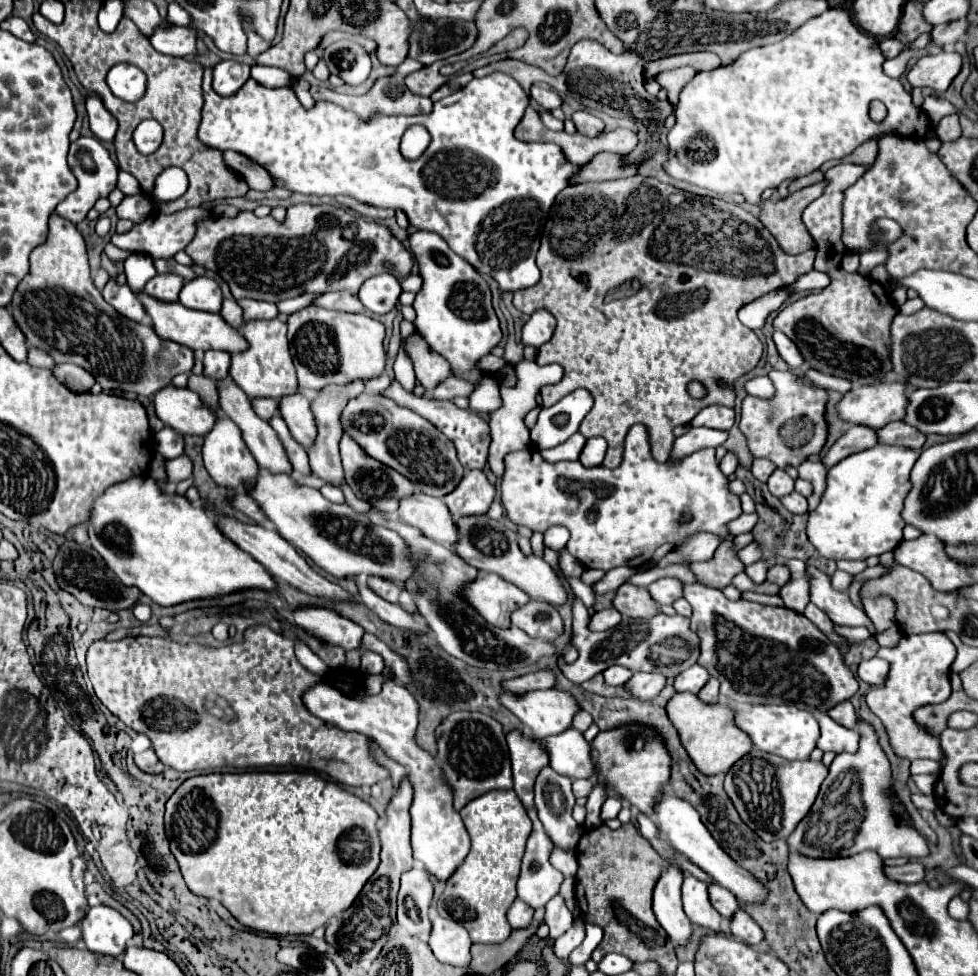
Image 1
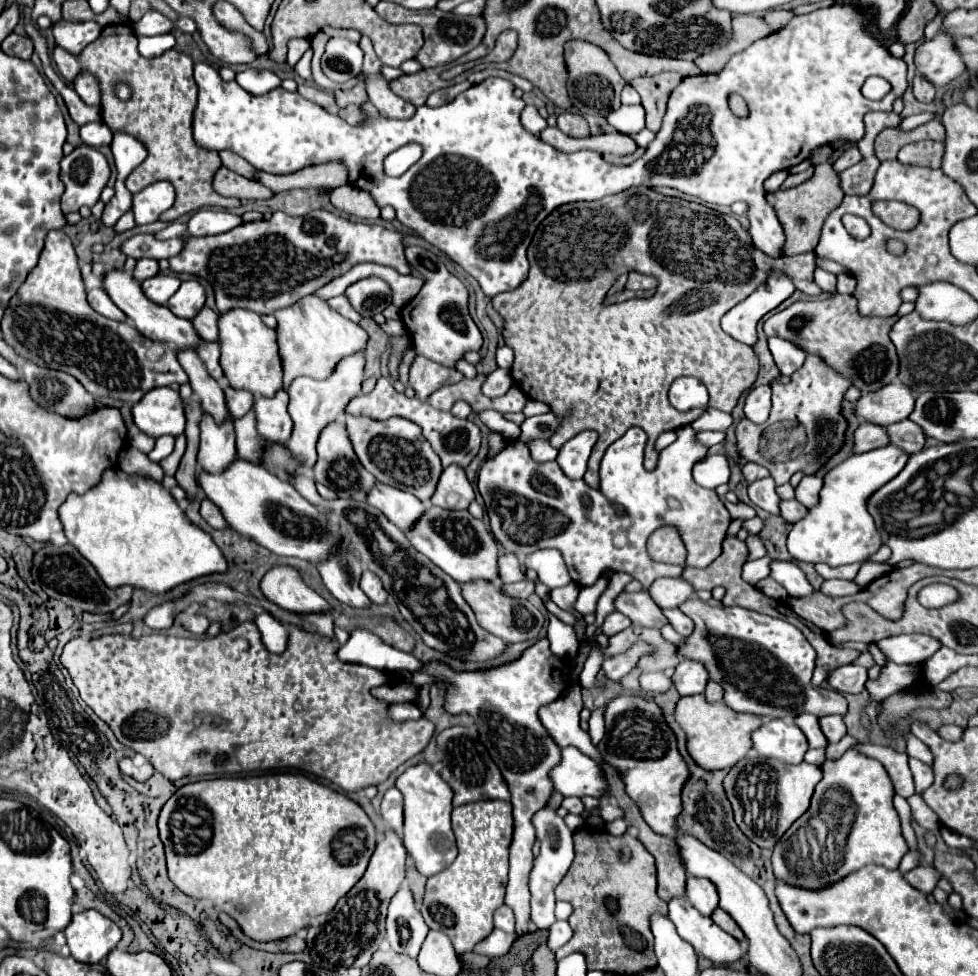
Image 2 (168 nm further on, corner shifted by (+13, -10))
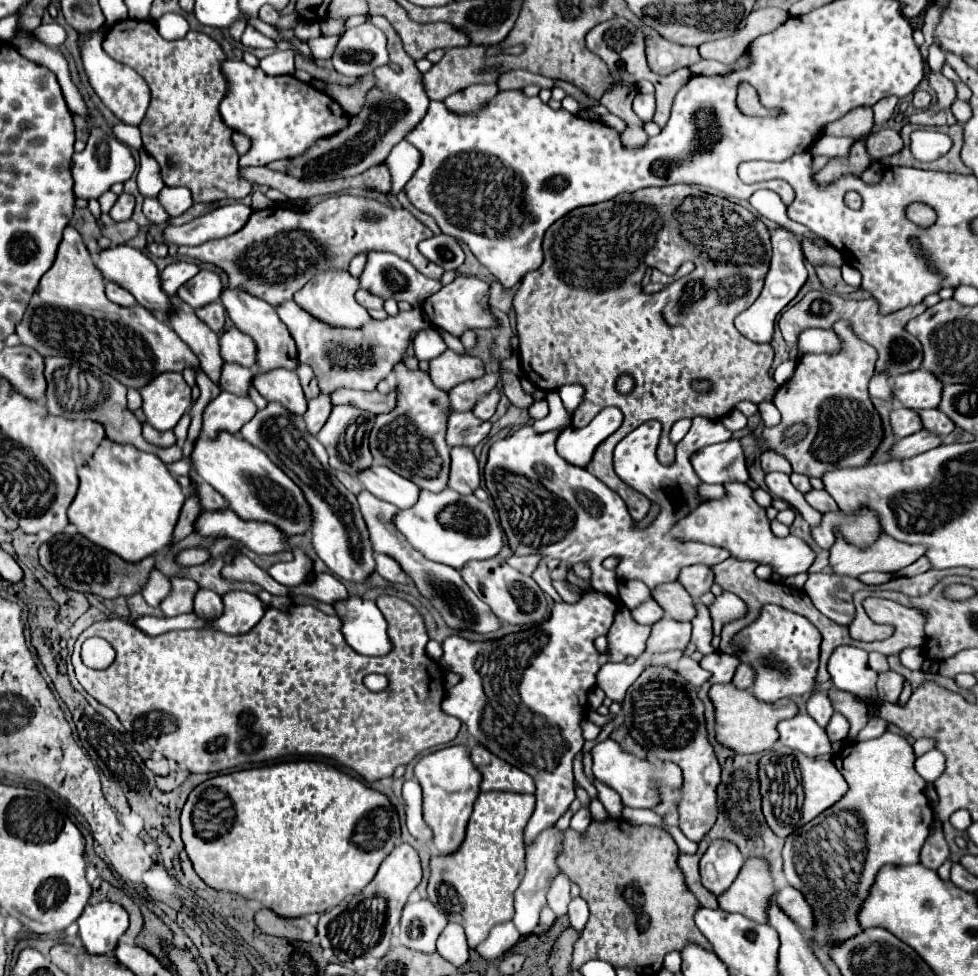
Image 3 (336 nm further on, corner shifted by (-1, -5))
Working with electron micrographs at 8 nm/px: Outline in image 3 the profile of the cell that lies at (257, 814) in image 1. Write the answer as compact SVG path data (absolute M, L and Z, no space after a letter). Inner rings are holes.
M300 760L300 762L280 762L274 766L262 766L262 768L248 768L248 770L238 770L232 774L222 774L216 778L210 778L196 786L188 802L184 804L182 810L182 840L186 846L186 852L194 864L196 874L212 888L226 888L230 892L236 892L248 900L258 900L266 908L272 908L280 916L296 918L296 916L306 916L312 912L326 912L328 908L336 906L346 898L348 894L358 894L378 872L382 860L392 852L396 846L396 840L400 840L400 818L396 808L390 804L388 796L382 792L368 788L364 782L356 780L354 776L338 770L336 766L328 766L324 762L314 762L314 760Z

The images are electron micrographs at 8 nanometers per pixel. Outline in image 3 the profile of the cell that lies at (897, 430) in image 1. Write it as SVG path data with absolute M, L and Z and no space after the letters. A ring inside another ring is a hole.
M938 408L922 410L920 418L924 422L924 428L930 430L930 432L936 432L938 436L946 436L946 434L950 434L956 428L956 424L944 412L940 412Z

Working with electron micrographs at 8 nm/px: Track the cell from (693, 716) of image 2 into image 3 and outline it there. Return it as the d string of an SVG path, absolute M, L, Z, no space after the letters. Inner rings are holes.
M714 684L710 688L710 698L716 706L716 740L738 754L754 754L766 752L778 740L776 724L786 718L794 718L798 714L798 706L794 700L778 700L774 704L766 704L752 696L746 688L736 688L730 684Z

